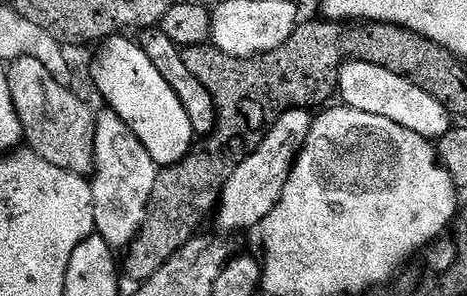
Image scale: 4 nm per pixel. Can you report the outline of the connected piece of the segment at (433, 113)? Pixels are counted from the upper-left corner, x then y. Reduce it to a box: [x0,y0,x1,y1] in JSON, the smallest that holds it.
[339,62,451,140]

